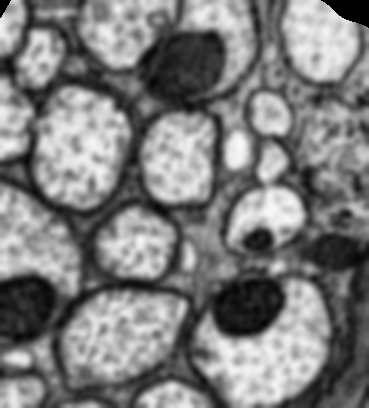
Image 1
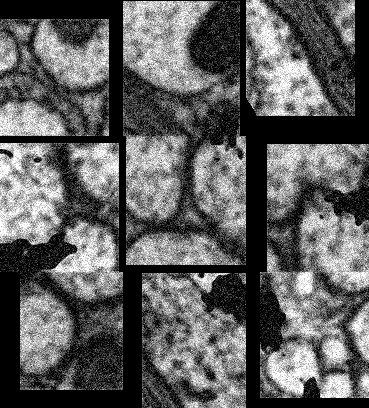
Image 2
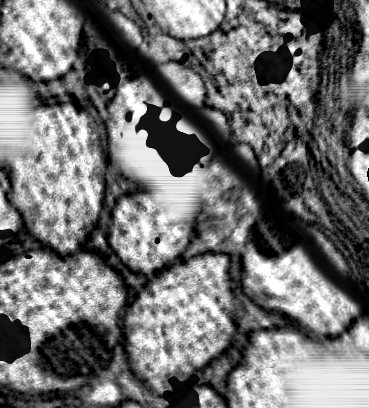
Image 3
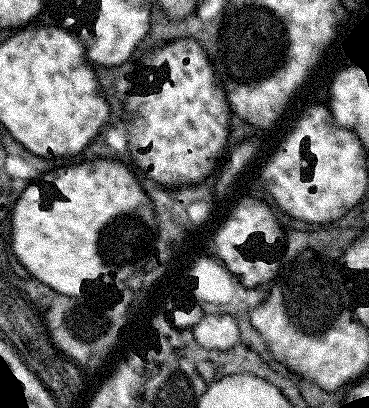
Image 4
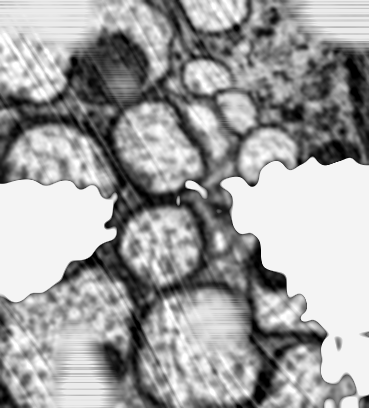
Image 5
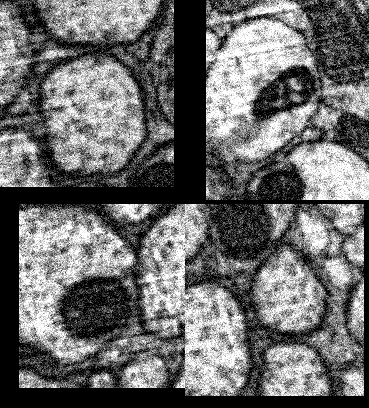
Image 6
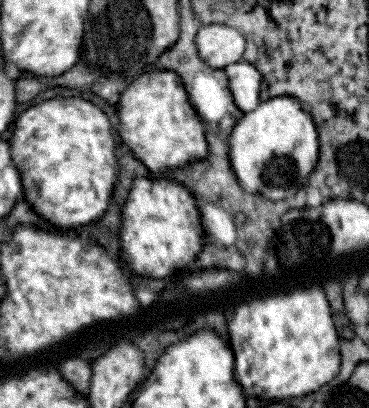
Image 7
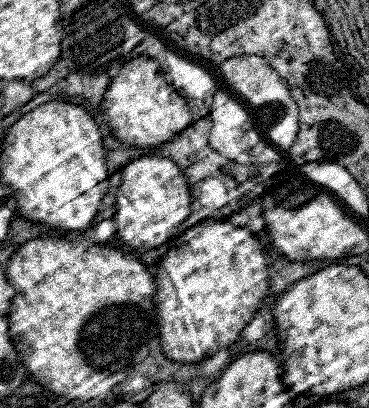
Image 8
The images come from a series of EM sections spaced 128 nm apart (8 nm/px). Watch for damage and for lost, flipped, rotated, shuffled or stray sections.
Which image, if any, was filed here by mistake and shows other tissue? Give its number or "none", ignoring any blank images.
none

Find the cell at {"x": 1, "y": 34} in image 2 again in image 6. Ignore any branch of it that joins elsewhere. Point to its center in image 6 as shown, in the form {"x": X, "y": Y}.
{"x": 345, "y": 209}

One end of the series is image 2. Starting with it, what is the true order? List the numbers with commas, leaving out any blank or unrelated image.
2, 5, 3, 1, 7, 4, 8, 6

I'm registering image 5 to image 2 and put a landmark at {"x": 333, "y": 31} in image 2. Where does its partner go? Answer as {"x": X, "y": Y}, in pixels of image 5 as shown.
{"x": 354, "y": 117}

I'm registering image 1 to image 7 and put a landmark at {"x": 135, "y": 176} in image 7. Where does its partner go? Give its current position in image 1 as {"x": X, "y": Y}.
{"x": 135, "y": 190}

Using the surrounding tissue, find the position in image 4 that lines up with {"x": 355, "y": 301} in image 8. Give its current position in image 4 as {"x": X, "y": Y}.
{"x": 35, "y": 135}

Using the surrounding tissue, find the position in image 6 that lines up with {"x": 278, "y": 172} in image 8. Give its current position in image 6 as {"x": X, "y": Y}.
{"x": 264, "y": 173}

